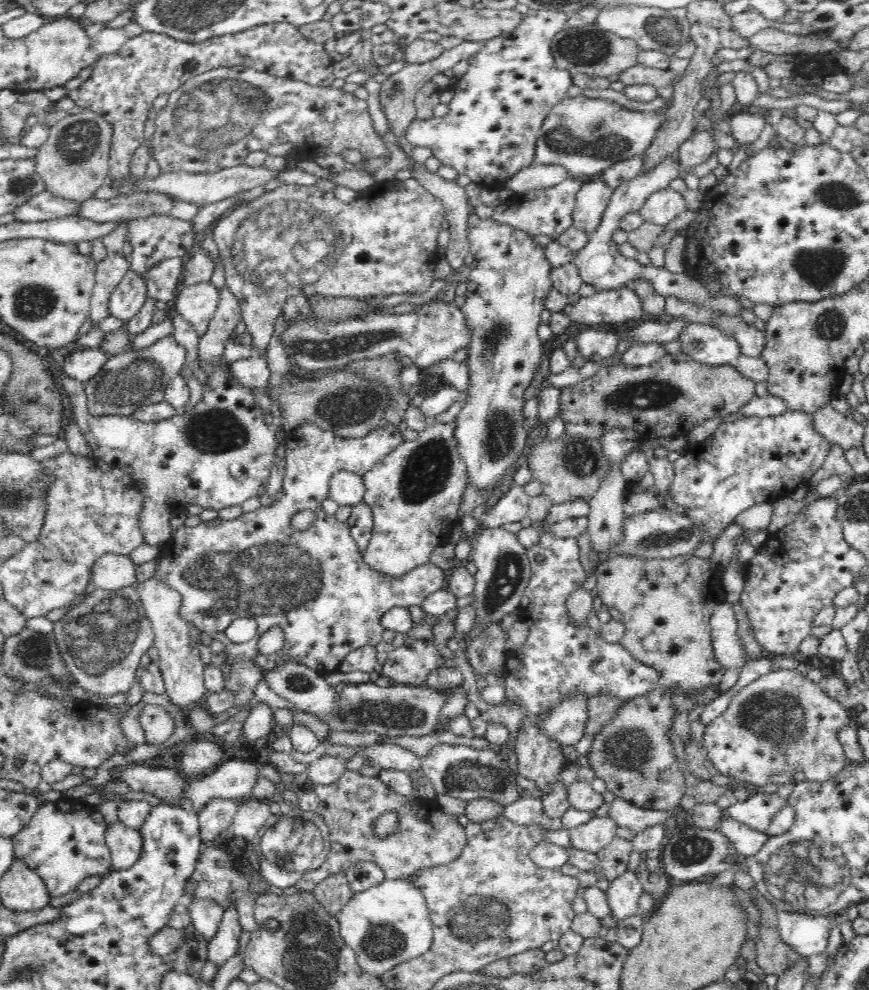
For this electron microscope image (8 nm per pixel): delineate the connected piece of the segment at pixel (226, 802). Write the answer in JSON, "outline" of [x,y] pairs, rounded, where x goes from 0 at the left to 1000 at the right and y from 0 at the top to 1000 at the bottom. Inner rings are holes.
{"outline":[[[249,806],[235,813],[228,820],[231,851],[251,846],[253,840],[258,840],[267,832],[274,811],[273,808]]]}

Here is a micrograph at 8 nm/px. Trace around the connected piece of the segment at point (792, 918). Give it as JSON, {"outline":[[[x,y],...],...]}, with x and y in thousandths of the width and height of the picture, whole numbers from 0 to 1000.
{"outline":[[[936,919],[932,924],[907,920],[900,920],[894,924],[898,947],[921,966],[930,968],[937,964],[946,964],[951,960],[953,945],[957,939],[957,928],[953,927],[952,923],[946,923],[946,919]]]}

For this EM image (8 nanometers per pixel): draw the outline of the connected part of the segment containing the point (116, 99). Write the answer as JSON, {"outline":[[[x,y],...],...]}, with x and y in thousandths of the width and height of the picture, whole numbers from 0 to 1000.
{"outline":[[[323,22],[299,25],[281,32],[245,36],[229,43],[215,43],[181,32],[165,32],[148,38],[136,53],[117,56],[109,63],[105,78],[98,82],[89,83],[89,89],[82,91],[78,97],[85,101],[87,106],[104,110],[120,118],[129,128],[123,185],[131,189],[136,196],[148,199],[160,195],[160,190],[155,186],[157,180],[150,174],[150,163],[157,151],[166,145],[166,123],[170,119],[174,108],[181,113],[186,111],[192,104],[194,95],[216,83],[222,77],[235,75],[245,69],[267,69],[268,67],[283,67],[295,70],[297,73],[307,73],[319,78],[348,82],[364,86],[364,88],[381,88],[386,81],[383,65],[374,53],[373,45],[354,40],[338,25]]]}

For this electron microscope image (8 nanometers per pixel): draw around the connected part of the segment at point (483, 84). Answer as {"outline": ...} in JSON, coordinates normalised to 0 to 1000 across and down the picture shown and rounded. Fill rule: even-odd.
{"outline":[[[610,9],[598,26],[587,34],[560,41],[555,53],[543,57],[540,70],[524,85],[522,97],[514,105],[517,112],[509,118],[476,120],[467,139],[478,147],[490,147],[507,166],[520,168],[527,176],[536,176],[542,184],[555,188],[578,189],[598,172],[613,166],[621,130],[631,114],[649,99],[659,85],[657,72],[644,71],[635,56],[635,39],[647,29],[655,14],[635,9]]]}

